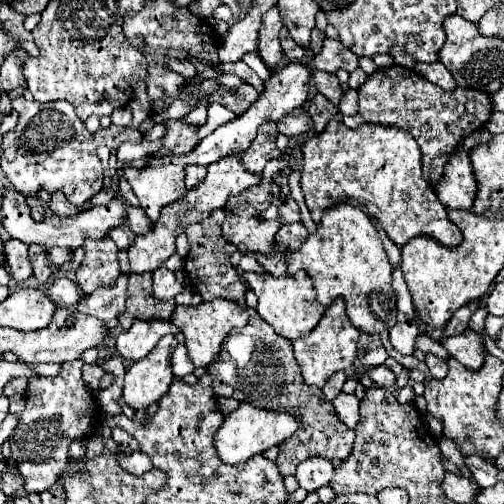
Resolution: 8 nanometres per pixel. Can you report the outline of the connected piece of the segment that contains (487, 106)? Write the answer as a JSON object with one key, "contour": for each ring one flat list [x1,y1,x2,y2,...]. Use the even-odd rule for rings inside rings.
{"contour":[[391,66,371,74,359,88,359,114,369,122,383,126,401,126,419,144,423,152,423,176,437,184,443,178,449,156,457,150,461,140,475,130,485,128,491,118,491,96,473,88,455,88,451,92,431,84,415,70]]}

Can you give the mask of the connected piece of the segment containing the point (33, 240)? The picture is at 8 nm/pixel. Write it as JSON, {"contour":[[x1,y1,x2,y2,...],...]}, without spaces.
{"contour":[[15,190,11,192,5,192,3,194,3,206,1,206,1,214,3,214,3,226,5,230,25,242,25,244,39,244,39,246,45,246,47,250,53,248,53,246,61,246,61,248,79,248,83,246,83,242,87,238,95,238,95,240,101,240,109,234,109,230,121,226,127,218,127,210,125,210,125,204,123,200,119,198,113,198,107,206,95,206,91,208,89,212,79,212,77,216,69,216,69,218,57,218,57,216,47,216,43,222,35,222,31,218,31,210,29,206,25,204,25,198,23,194,17,194]]}

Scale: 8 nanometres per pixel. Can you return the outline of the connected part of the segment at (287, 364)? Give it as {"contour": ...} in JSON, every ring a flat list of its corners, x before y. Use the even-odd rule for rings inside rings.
{"contour":[[251,312,249,324,233,331,224,340,220,353,223,353,221,356,227,356,227,360,217,360,215,366,207,368,207,372,213,374,215,394,235,398,239,402,247,402,263,410,287,412,299,420,301,428,297,428,297,432,285,444,279,444,277,466,281,470,281,476,295,474,297,464,311,456,345,460,351,454,355,432,343,426,335,412,335,406,325,398,321,388,307,386,303,382,301,370,293,356,291,342,285,340,285,348,275,348,279,344,275,340,277,333,274,329,262,330,261,327,256,327,263,326,265,322,255,312]]}

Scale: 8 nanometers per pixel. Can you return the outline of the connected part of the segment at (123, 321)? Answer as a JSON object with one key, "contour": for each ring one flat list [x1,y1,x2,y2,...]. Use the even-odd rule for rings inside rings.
{"contour":[[151,272,131,274,127,284,127,310,121,314,119,324,131,328,135,320,169,320,175,310,175,300,161,302,153,298,153,276]]}

